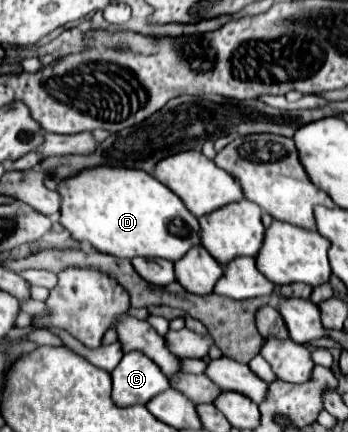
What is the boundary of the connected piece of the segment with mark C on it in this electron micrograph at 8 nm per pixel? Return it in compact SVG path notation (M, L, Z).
M139 351L125 353L121 363L111 371L113 377L113 403L117 407L147 405L159 393L171 389L169 379L159 367L139 355Z

